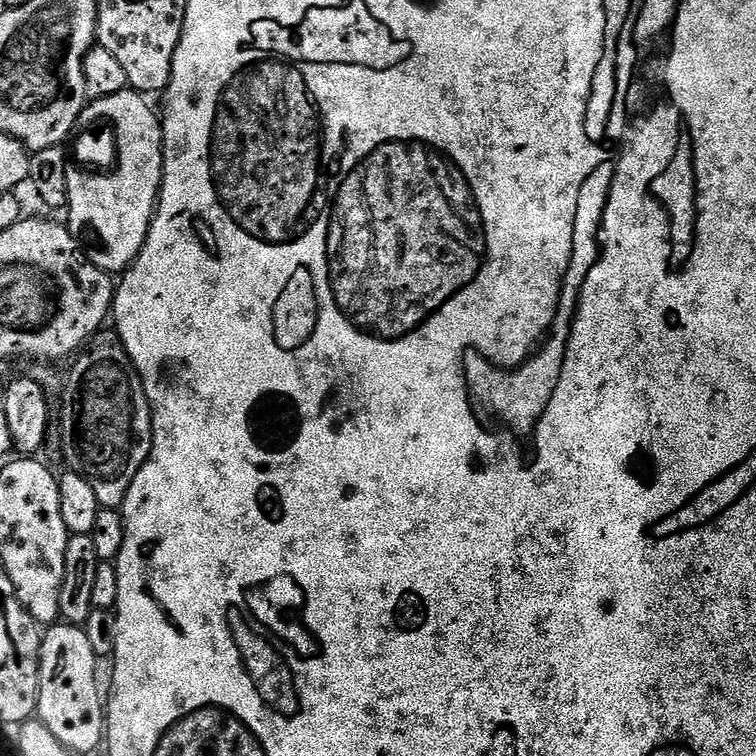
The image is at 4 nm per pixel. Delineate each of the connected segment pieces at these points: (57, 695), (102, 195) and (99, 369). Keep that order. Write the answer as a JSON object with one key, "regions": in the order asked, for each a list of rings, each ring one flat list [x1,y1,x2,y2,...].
{"regions":[[[57,622,43,633,40,641,40,689,36,710,38,718,58,742,62,742,74,754,92,752,106,740,106,704,100,701,100,684,96,681,98,657,90,646,85,629,67,622]],[[125,90,118,94,110,94,110,98,93,100,92,112,104,112,104,116,112,116,116,120,116,128,120,128,120,152,124,152,124,160,120,160,120,172,112,176,112,180,88,180,88,176,72,176,72,192,68,196,67,231,80,243,88,260,94,266,109,274,120,274,136,261,142,246,148,237,152,225,152,217,156,211,160,194,160,183,164,181,164,129,161,117,147,104,141,93]],[[115,331,97,332,75,360,76,365,69,370,68,381,64,384,64,401,60,404,60,448,68,463,67,471,86,478,90,486,94,486,94,495,101,508,120,510,138,470,142,470,152,449,152,407,128,351]]]}

